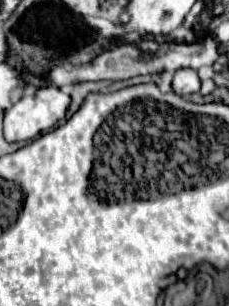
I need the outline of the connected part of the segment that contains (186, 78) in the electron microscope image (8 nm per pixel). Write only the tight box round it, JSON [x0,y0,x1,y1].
[173,69,201,95]

